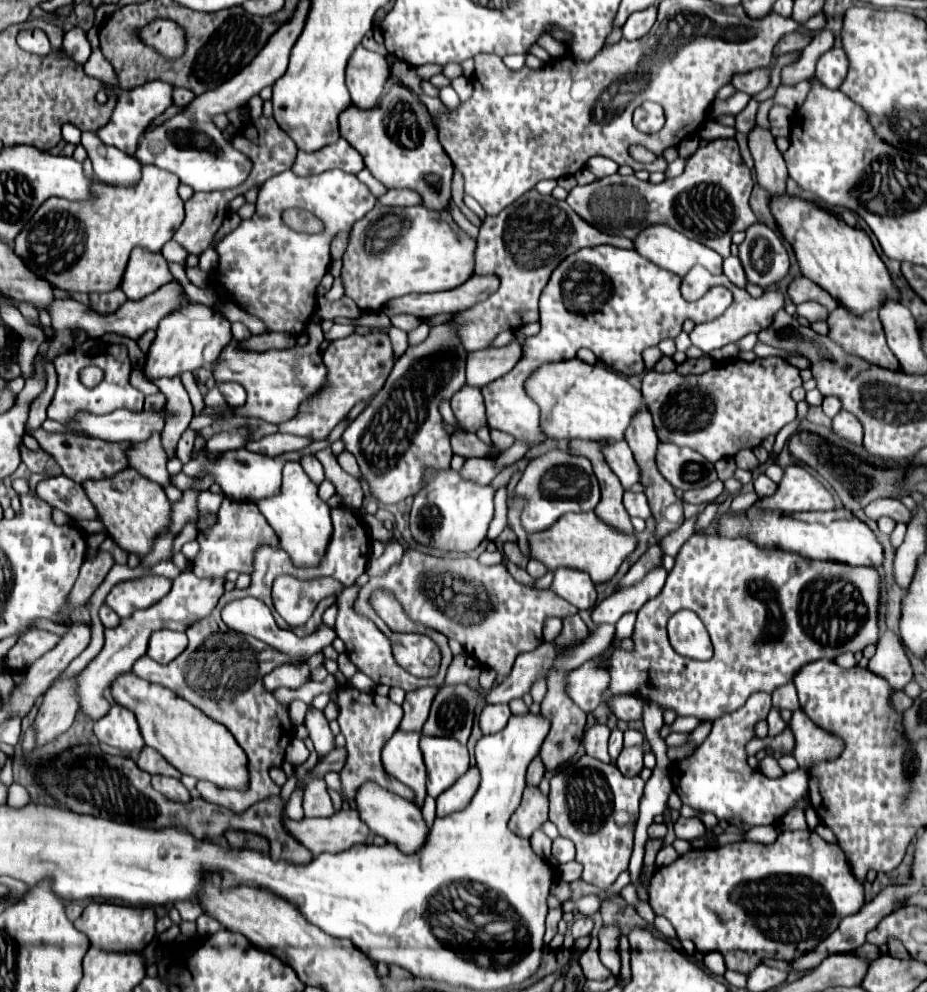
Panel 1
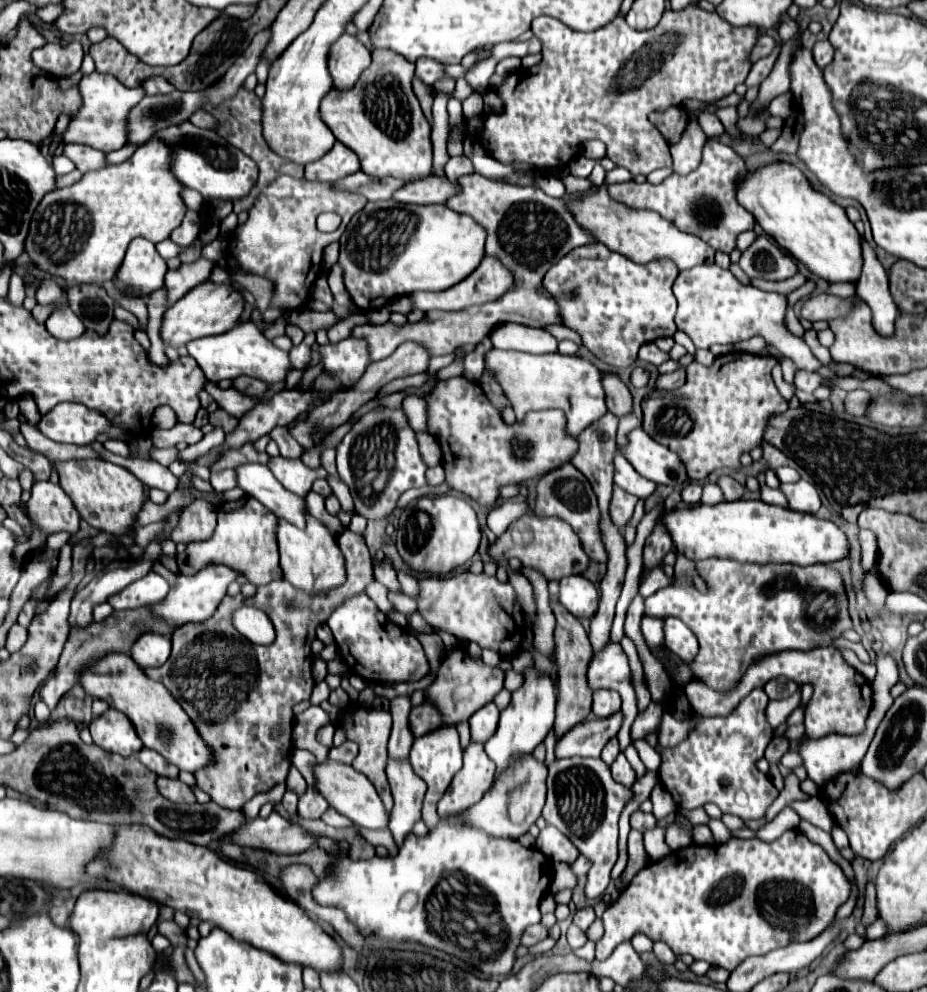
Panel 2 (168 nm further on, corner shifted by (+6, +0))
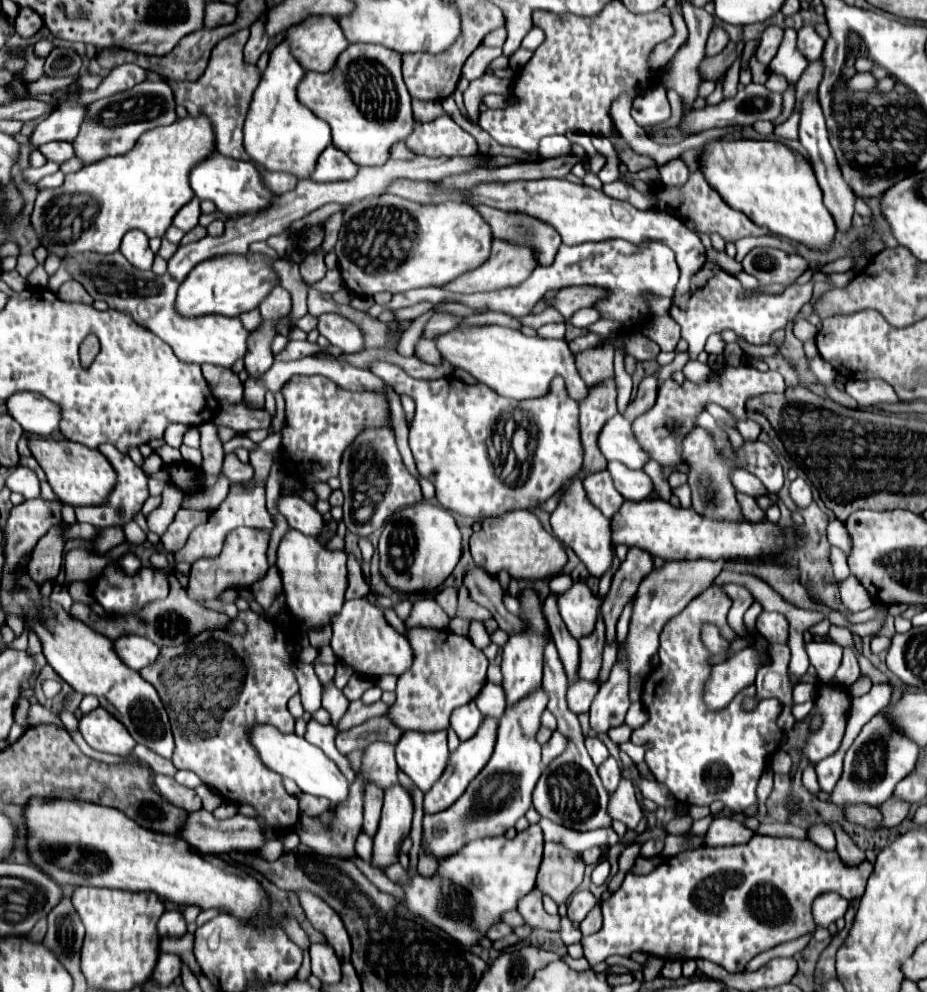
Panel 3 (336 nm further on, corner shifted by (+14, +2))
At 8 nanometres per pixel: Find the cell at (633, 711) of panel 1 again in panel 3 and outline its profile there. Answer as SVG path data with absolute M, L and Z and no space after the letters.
M578 679L578 681L572 681L568 685L568 709L576 715L580 713L586 713L590 709L590 703L594 699L598 691L598 685L594 681L584 681L584 679Z

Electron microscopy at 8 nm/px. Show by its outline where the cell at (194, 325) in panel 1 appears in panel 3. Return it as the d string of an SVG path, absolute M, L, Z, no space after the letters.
M244 253L244 255L216 255L204 261L188 273L178 289L176 309L184 317L200 317L208 313L218 313L226 317L238 317L244 311L252 311L264 301L264 297L278 285L278 273L272 267L272 259L264 253Z

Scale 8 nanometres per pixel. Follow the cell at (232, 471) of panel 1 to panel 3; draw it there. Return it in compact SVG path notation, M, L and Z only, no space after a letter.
M280 497L278 509L288 519L290 527L296 531L302 531L304 535L320 537L326 527L324 517L316 511L316 507L312 507L300 497Z

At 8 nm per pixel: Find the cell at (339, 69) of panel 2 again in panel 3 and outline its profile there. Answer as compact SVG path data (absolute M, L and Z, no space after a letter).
M308 17L302 25L292 25L284 29L284 41L290 43L292 55L304 65L306 71L330 71L338 55L348 47L348 41L334 17Z

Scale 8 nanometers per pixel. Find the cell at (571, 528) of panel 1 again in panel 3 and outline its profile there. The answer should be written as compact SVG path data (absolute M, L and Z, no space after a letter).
M510 511L496 519L482 519L482 529L470 537L470 551L474 563L494 579L500 571L508 571L512 579L536 581L558 573L568 561L562 543L544 531L532 511Z

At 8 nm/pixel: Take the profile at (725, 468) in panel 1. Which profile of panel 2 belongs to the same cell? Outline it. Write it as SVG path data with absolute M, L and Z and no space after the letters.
M722 475L722 477L718 479L718 487L722 489L726 501L736 501L736 499L740 499L742 493L744 493L744 487L742 487L736 479L732 479L730 475Z

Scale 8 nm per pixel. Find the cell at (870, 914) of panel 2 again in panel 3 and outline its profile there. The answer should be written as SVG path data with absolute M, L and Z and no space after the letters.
M832 823L832 829L834 829L834 833L836 833L836 841L838 841L836 851L840 853L840 857L842 857L848 865L856 865L856 863L860 863L860 861L866 859L864 851L856 847L856 843L850 839L850 835L848 835L838 823Z

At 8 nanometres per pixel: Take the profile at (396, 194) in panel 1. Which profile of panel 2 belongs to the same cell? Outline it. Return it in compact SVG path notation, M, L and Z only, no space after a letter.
M430 175L428 179L406 183L392 195L392 199L400 203L430 205L430 203L444 203L452 195L456 195L456 183L452 183L450 179Z

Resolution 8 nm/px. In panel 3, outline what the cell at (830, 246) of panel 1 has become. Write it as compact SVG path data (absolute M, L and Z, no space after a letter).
M712 141L700 151L700 169L720 197L732 209L742 211L756 225L766 225L774 235L804 243L812 249L826 249L836 233L834 219L822 203L822 191L812 165L804 155L776 141Z

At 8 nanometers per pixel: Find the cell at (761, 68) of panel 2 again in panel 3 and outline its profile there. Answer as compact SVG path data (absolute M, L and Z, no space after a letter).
M770 25L764 29L762 37L760 37L760 47L758 47L758 61L768 65L770 59L776 55L778 47L780 47L780 37L784 37L784 29L782 27L776 27L776 25Z

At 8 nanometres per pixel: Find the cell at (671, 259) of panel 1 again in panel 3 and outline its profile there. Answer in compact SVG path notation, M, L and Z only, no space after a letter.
M400 179L400 181L392 181L392 185L388 185L386 193L416 201L420 205L438 205L444 201L460 203L460 197L464 197L464 193L472 193L476 197L476 201L484 201L484 205L492 205L494 209L504 209L506 213L512 213L512 209L516 209L516 213L532 213L532 217L536 217L538 221L552 225L560 233L564 245L580 245L580 243L588 243L588 241L606 241L606 239L624 239L634 245L638 245L642 241L666 243L676 253L676 261L680 267L680 279L682 279L680 281L682 291L674 291L674 295L688 291L692 273L696 273L696 269L700 269L700 265L704 265L704 259L706 259L706 249L704 249L700 237L696 233L692 233L690 229L686 229L678 217L668 217L668 213L656 213L656 209L640 211L640 209L632 207L630 203L616 201L616 199L604 195L602 191L596 191L588 185L570 183L566 179L500 181L500 185L478 185L476 189L456 189L456 193L448 193L448 197L444 197L444 193L442 195L432 193L432 189L428 189L428 181Z

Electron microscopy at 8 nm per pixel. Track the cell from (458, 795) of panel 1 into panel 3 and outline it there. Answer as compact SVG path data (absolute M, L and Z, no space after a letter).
M486 717L484 723L480 723L480 729L476 731L476 735L470 737L468 741L460 743L460 747L450 755L448 769L442 773L442 777L436 781L436 785L432 785L432 789L428 793L424 793L424 813L438 813L438 811L448 809L466 791L468 783L482 771L482 767L492 757L494 743L496 743L496 729L498 729L498 719Z

